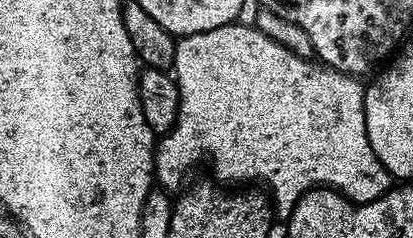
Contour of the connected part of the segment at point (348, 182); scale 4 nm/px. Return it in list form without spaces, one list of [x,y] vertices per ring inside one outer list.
[[[237,21],[226,23],[216,29],[208,29],[204,33],[181,36],[177,40],[174,49],[172,74],[180,89],[180,111],[173,129],[157,140],[154,153],[156,179],[163,188],[171,189],[170,187],[178,186],[178,188],[181,188],[183,186],[182,178],[185,177],[186,171],[192,170],[197,163],[207,163],[210,166],[211,173],[215,175],[213,178],[222,185],[227,185],[226,183],[250,185],[253,184],[250,183],[253,179],[262,179],[263,185],[261,184],[261,186],[268,192],[269,198],[272,200],[273,210],[277,214],[279,211],[282,217],[289,216],[294,206],[300,201],[300,197],[314,187],[331,187],[333,191],[338,191],[340,194],[345,195],[350,202],[356,204],[371,203],[391,190],[392,177],[384,169],[384,165],[376,157],[376,153],[372,153],[372,145],[368,141],[366,118],[364,117],[366,92],[363,84],[358,84],[361,82],[355,76],[346,75],[343,71],[325,66],[313,58],[301,59],[296,53],[292,53],[292,49],[288,49],[284,45],[272,41],[272,37],[260,33],[257,27],[249,27]]]

